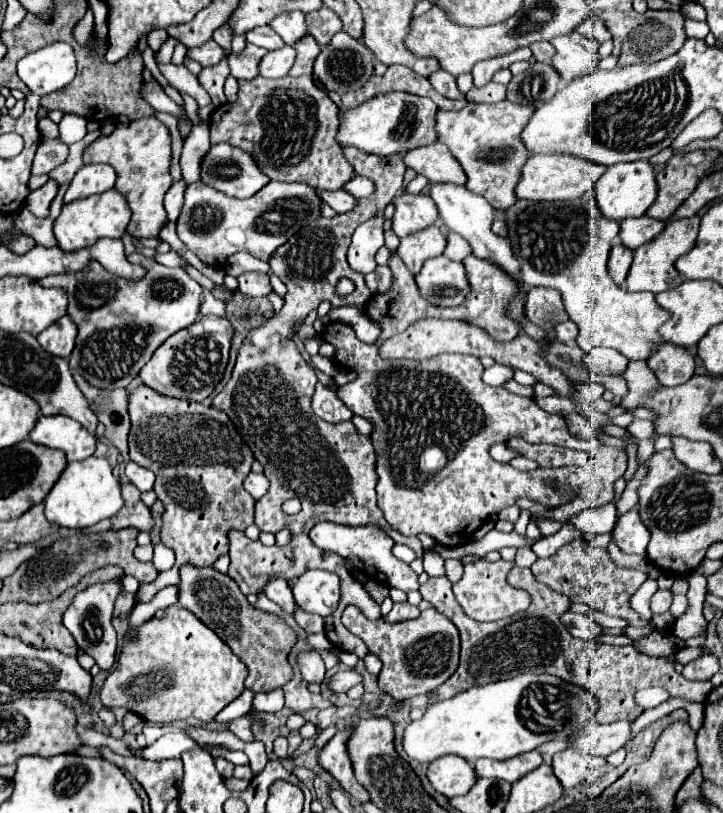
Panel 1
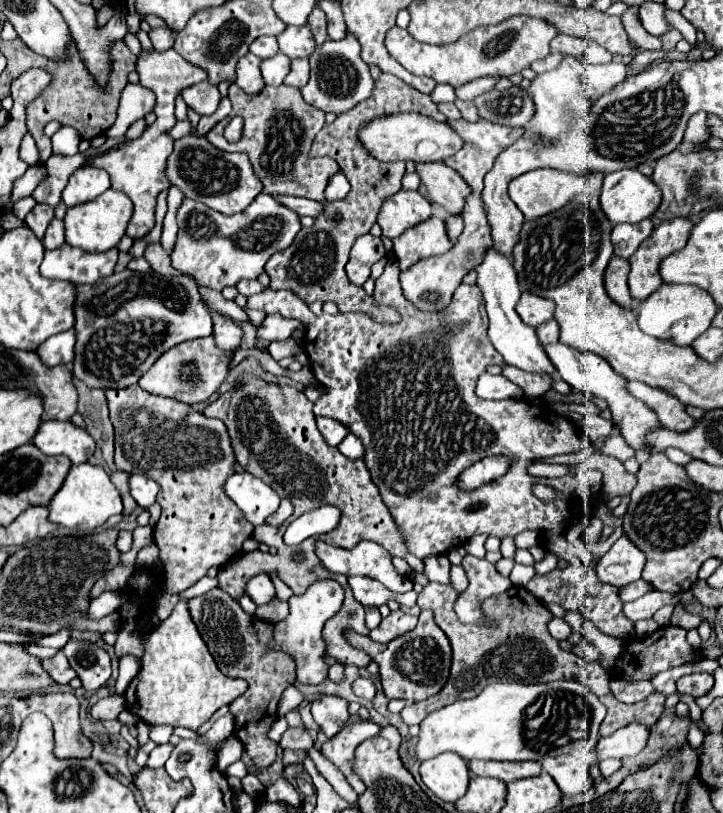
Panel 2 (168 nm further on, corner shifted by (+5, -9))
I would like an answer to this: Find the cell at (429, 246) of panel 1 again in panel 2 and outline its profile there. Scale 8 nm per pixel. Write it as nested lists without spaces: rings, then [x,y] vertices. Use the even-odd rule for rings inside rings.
[[[430,216],[428,220],[408,228],[400,238],[394,240],[394,254],[400,270],[406,270],[420,258],[444,254],[450,248],[452,242],[446,232],[446,222],[436,216]]]

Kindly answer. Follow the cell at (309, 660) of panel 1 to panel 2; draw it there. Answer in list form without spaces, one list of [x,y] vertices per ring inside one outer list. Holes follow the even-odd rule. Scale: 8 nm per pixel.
[[[322,696],[312,704],[312,716],[320,730],[332,738],[348,722],[348,700],[336,696]]]

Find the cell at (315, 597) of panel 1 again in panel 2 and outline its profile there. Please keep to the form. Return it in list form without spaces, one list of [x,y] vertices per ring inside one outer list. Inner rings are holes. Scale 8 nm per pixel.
[[[316,582],[308,588],[302,596],[292,596],[288,600],[290,614],[274,624],[272,632],[272,644],[270,650],[282,650],[290,654],[296,662],[296,682],[300,684],[322,684],[328,678],[328,664],[324,662],[326,654],[326,640],[322,636],[324,622],[334,616],[334,612],[342,606],[344,590],[338,586],[338,582]]]

